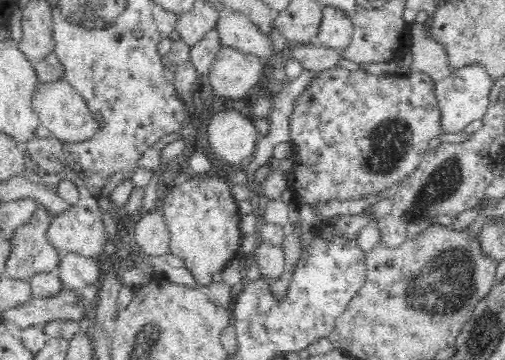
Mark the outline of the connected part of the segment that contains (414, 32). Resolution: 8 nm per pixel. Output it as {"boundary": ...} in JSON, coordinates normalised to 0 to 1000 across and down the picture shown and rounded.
{"boundary":[[[828,61],[812,69],[814,144],[818,153],[818,175],[814,197],[844,197],[851,214],[859,217],[859,231],[887,211],[899,192],[891,167],[887,167],[887,144],[883,128],[846,103],[836,92],[836,69]]]}

